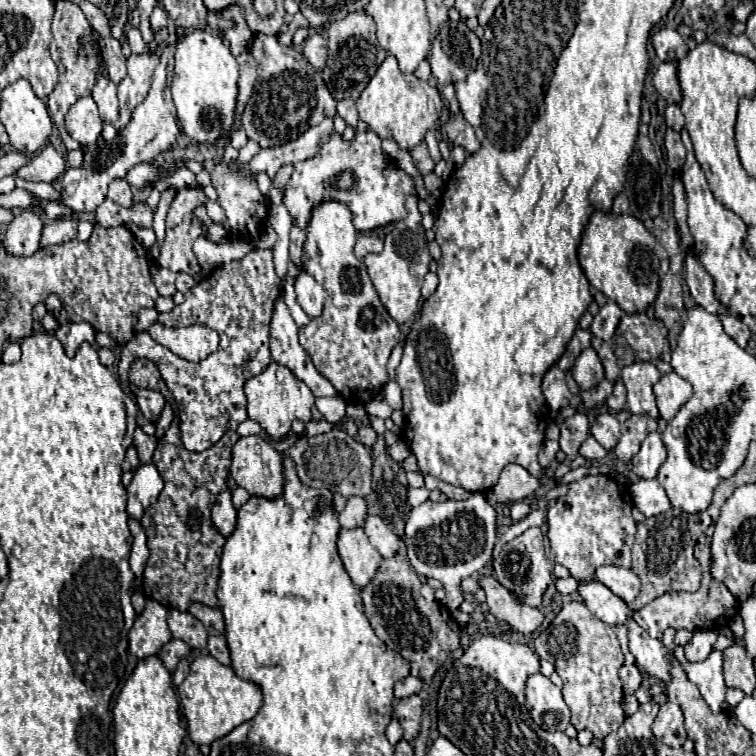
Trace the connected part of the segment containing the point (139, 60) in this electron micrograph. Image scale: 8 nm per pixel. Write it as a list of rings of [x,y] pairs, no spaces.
[[[156,52],[150,54],[130,54],[127,58],[127,76],[118,84],[118,100],[120,100],[120,118],[116,120],[116,130],[122,130],[136,104],[140,104],[152,84],[152,74],[156,64],[160,62]]]

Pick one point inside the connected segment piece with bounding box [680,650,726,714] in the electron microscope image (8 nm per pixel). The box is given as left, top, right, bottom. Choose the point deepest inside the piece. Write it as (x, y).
(707, 675)

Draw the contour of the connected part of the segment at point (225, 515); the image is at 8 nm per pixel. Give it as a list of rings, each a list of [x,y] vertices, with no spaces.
[[[224,490],[220,492],[220,496],[216,498],[216,504],[212,508],[212,522],[214,526],[224,534],[224,536],[230,536],[234,532],[234,526],[236,526],[236,510],[232,506],[232,494],[230,490]]]

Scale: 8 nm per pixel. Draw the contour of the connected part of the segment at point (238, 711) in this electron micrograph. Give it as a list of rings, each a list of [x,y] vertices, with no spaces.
[[[212,656],[194,658],[190,664],[190,674],[178,686],[178,696],[184,708],[184,716],[188,718],[188,736],[196,746],[212,744],[214,740],[224,738],[236,726],[254,718],[262,706],[260,688],[248,680],[238,678],[230,666],[222,666]]]

